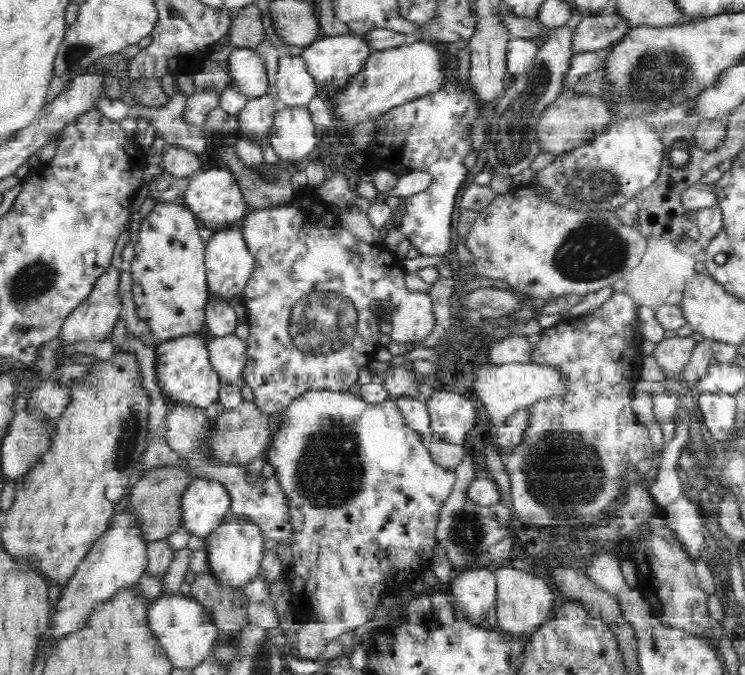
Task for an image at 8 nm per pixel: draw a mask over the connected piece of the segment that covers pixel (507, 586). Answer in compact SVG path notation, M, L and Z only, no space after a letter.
M509 564L504 568L495 571L497 576L497 597L495 608L497 609L498 627L502 631L520 635L529 634L533 630L540 628L554 617L554 608L557 592L552 590L542 579L541 573L530 573L524 570L517 570Z

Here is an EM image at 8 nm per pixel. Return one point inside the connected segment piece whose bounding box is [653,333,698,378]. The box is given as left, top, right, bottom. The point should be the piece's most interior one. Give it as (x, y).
(671, 354)

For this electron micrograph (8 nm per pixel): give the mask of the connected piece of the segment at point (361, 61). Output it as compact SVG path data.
M355 34L341 36L324 35L302 49L302 53L299 56L304 62L306 72L310 74L317 92L323 96L344 87L353 75L360 72L365 64L365 59L370 54L362 38Z

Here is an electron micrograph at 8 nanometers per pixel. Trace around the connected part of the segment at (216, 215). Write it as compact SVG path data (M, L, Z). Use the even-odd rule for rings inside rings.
M220 166L191 174L190 184L184 194L184 203L196 215L198 221L202 222L202 227L214 233L238 226L238 222L250 212L235 176L230 169Z

